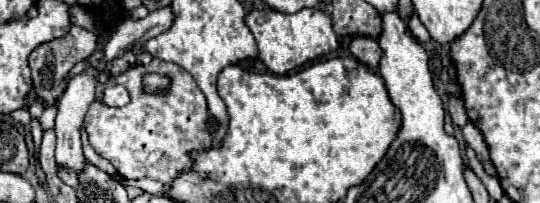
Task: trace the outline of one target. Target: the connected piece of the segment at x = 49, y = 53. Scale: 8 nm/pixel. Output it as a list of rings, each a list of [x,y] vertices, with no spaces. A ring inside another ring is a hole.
[[[72,27],[68,31],[68,35],[42,43],[40,47],[36,47],[28,59],[28,65],[32,69],[32,79],[34,79],[34,91],[38,97],[42,97],[48,105],[54,105],[54,101],[62,95],[66,83],[64,83],[64,75],[82,59],[88,59],[96,49],[96,35],[82,29],[82,27]]]

